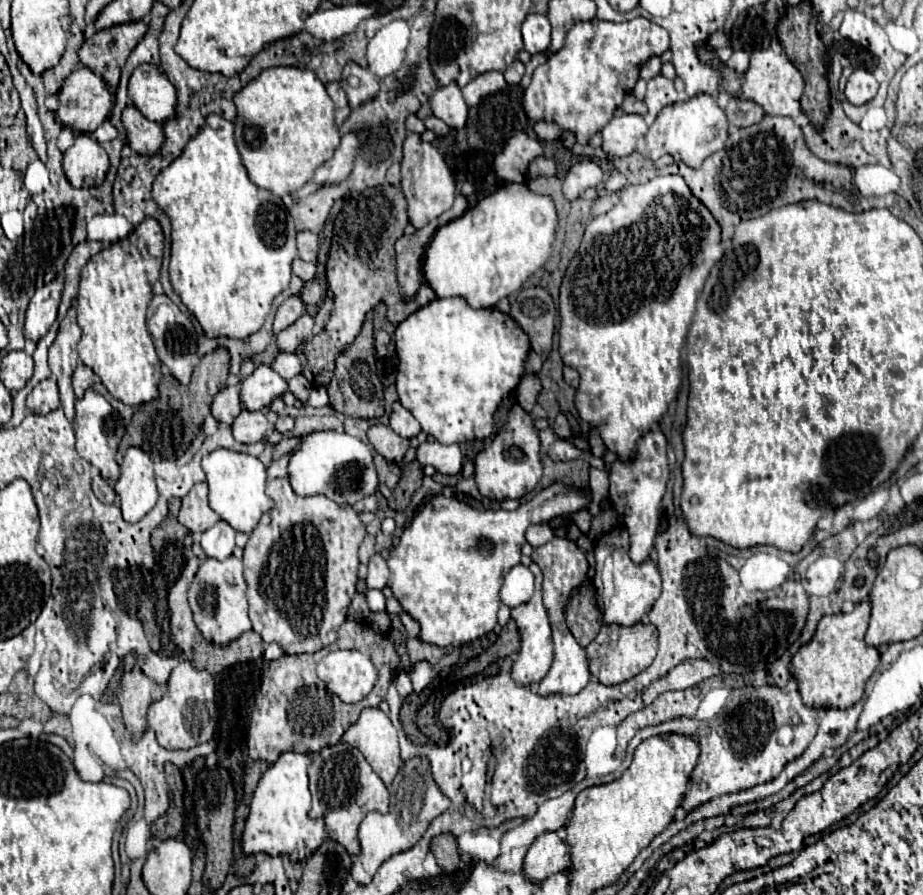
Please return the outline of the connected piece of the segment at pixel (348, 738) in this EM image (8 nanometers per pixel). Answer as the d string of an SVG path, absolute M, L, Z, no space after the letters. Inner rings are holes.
M363 708L359 720L345 730L341 740L359 748L381 780L391 784L403 760L399 758L397 730L381 708Z

